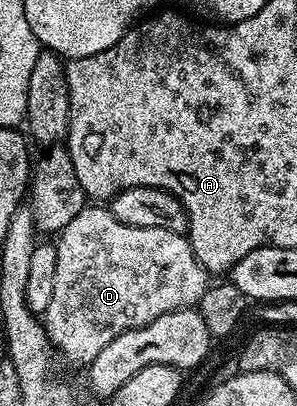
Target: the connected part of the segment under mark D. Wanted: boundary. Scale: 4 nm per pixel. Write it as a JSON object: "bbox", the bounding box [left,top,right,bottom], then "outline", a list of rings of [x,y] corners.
{"bbox":[43,204,207,367],"outline":[[[87,204],[59,231],[55,238],[57,263],[55,264],[55,292],[51,304],[43,315],[45,334],[54,351],[73,366],[88,367],[89,363],[125,330],[134,330],[167,312],[198,305],[207,289],[207,271],[201,267],[185,234],[167,232],[167,228],[131,228],[115,220],[101,204]]]}

